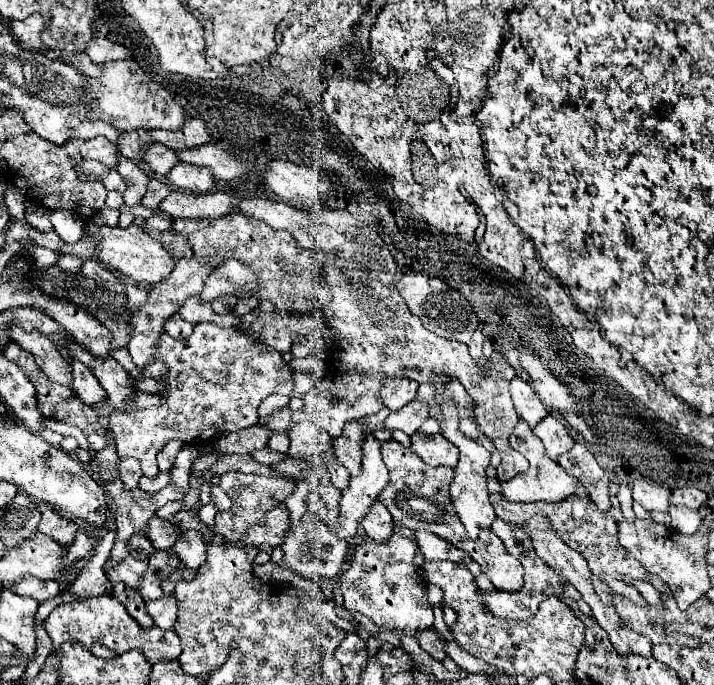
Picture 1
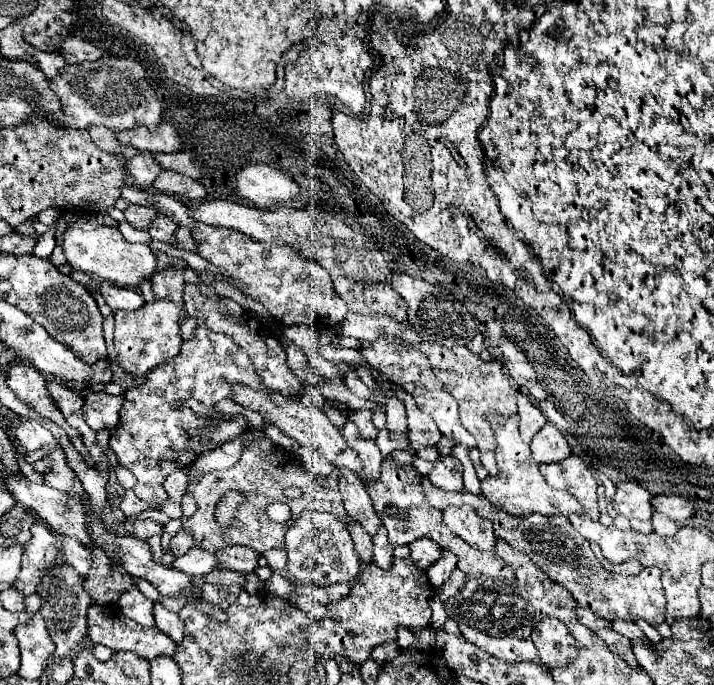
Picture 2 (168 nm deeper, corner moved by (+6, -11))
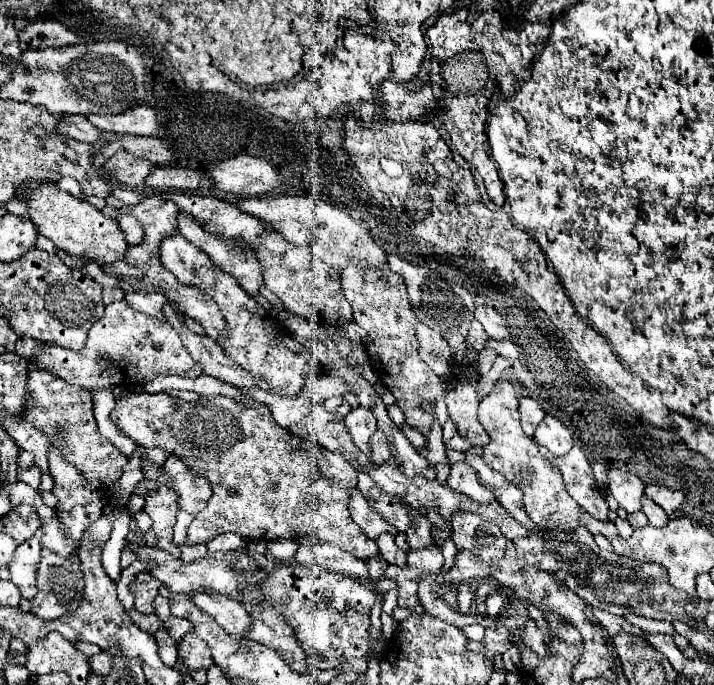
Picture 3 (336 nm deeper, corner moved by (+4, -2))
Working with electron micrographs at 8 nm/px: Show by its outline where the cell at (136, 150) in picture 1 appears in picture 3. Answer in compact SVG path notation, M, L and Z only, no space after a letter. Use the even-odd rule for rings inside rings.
M71 115L71 117L63 117L59 121L59 131L63 131L63 135L67 133L69 137L83 141L83 143L97 143L103 137L103 131L99 131L87 117L83 115Z

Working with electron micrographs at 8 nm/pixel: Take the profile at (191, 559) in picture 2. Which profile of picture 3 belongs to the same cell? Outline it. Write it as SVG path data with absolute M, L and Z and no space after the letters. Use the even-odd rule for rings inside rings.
M225 533L225 535L217 535L217 537L209 539L205 545L207 545L207 549L213 553L213 551L227 551L227 549L247 547L247 541L245 541L245 539L241 539L239 535Z

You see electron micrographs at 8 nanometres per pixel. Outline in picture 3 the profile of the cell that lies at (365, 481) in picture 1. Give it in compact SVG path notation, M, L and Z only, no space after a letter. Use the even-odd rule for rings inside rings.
M367 407L351 409L345 417L345 427L353 439L353 443L365 453L371 455L371 435L377 431L377 423L373 413Z

